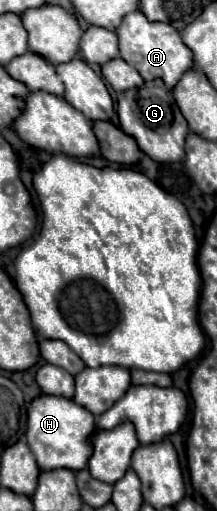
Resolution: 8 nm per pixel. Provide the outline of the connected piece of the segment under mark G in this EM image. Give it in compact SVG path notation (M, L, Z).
M160 79L146 81L142 87L122 91L118 95L118 117L124 133L132 135L138 147L158 163L174 163L184 157L184 139L188 135L188 121L176 107L172 91Z

